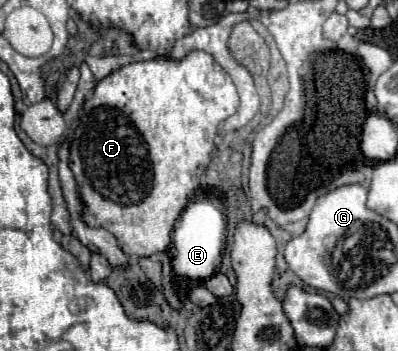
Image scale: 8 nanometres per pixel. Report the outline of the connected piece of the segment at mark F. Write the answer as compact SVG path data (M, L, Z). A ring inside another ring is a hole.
M192 51L184 59L134 61L104 77L80 109L80 123L70 141L70 169L80 185L84 223L108 229L128 257L162 253L172 241L172 229L188 201L196 195L214 151L220 125L236 113L240 97L236 85L214 57Z

